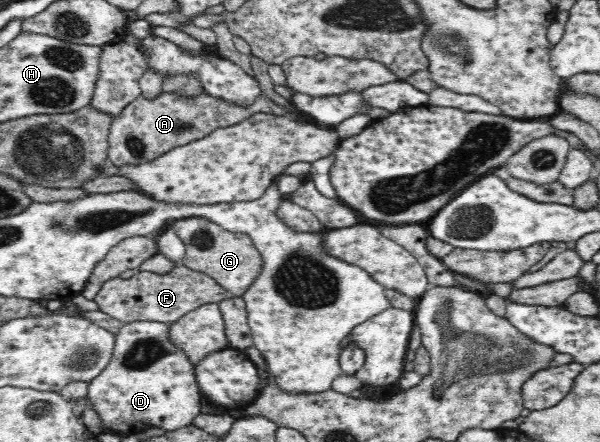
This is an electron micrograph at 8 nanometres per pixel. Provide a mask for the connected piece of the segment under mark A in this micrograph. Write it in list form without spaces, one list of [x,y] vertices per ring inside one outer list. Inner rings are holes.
[[[204,90],[191,97],[162,92],[150,100],[140,95],[113,118],[109,128],[107,158],[116,166],[150,162],[173,148],[201,139],[217,128],[234,126],[256,113],[284,116],[287,111],[264,94],[258,95],[247,107],[218,99]]]

